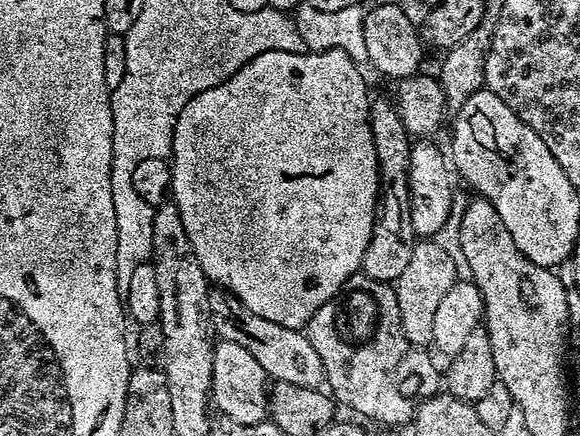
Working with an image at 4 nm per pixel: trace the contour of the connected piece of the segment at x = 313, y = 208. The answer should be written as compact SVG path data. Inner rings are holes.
M341 49L261 53L253 57L253 61L237 69L237 73L233 73L233 77L226 79L221 85L213 85L213 89L197 93L197 97L193 97L189 105L181 109L181 117L177 117L169 156L171 166L169 195L179 210L181 225L185 225L185 237L189 237L189 245L197 257L197 265L203 270L208 284L235 295L241 301L243 310L257 317L265 317L265 321L273 321L277 325L296 329L306 328L313 313L317 313L321 305L328 303L334 295L338 295L348 279L363 266L365 249L373 233L379 206L381 180L377 149L373 145L371 132L373 99L372 96L367 96L367 83L363 80L359 67L360 64Z

